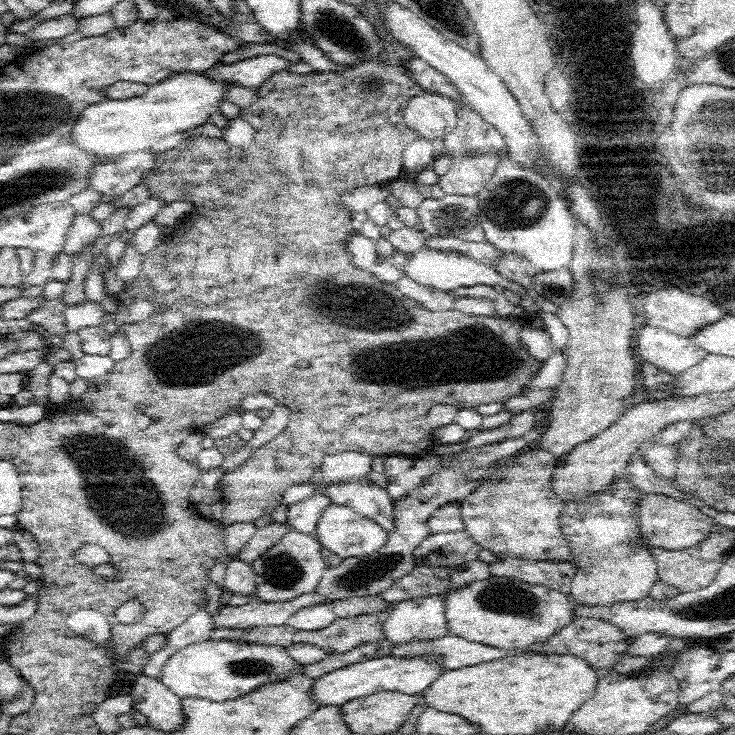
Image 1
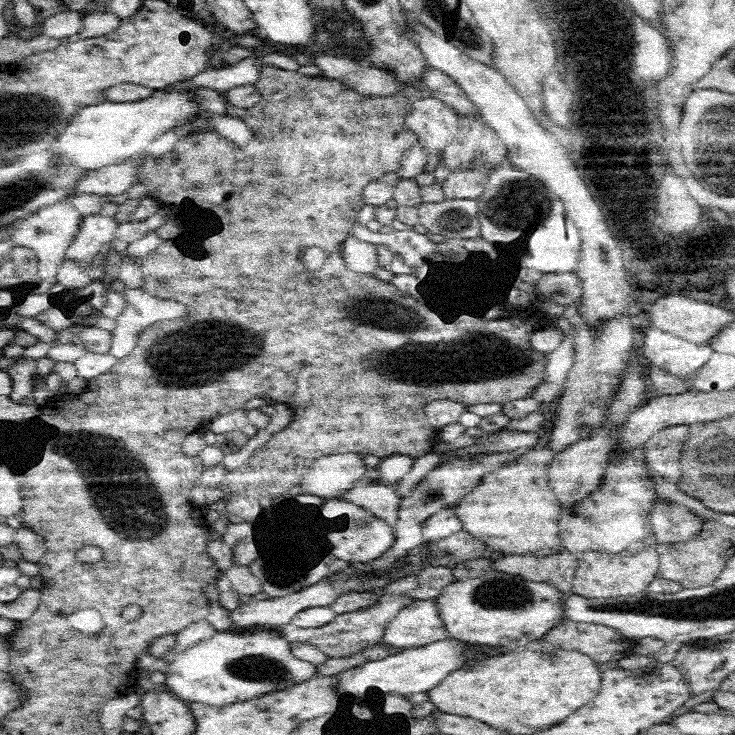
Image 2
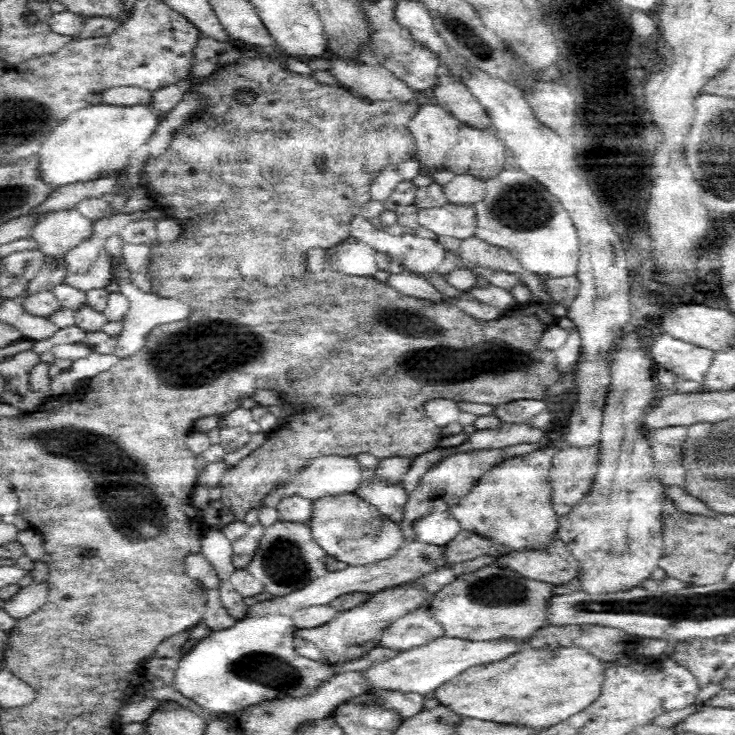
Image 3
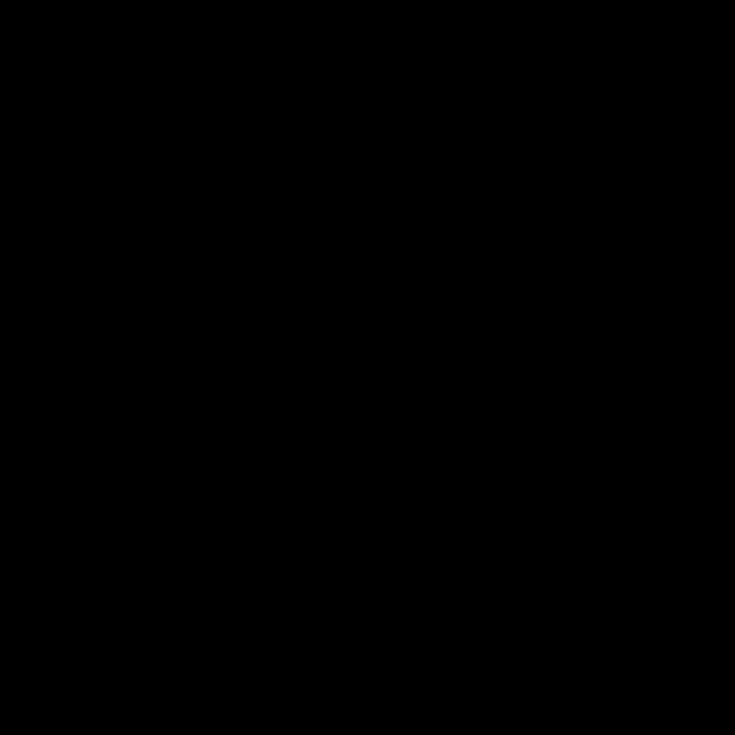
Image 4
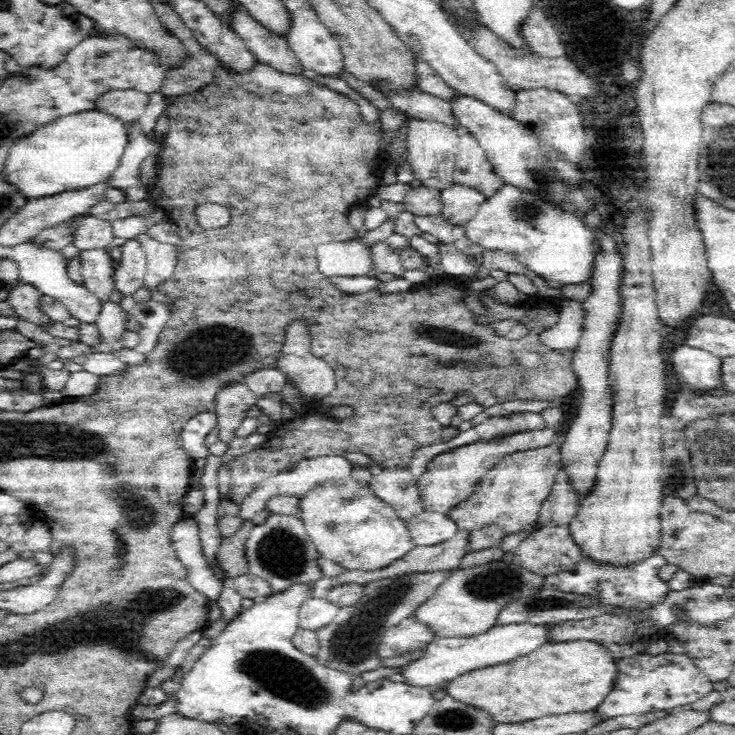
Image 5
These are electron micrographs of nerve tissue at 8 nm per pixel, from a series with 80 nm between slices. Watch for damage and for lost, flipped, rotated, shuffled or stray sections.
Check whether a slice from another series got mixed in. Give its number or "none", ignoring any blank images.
none

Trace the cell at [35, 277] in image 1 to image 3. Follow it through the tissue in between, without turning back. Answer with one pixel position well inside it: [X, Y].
[58, 234]

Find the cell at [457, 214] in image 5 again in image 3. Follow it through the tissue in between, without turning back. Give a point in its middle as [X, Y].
[462, 191]

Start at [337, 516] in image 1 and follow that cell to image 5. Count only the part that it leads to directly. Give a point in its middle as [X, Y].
[349, 523]

